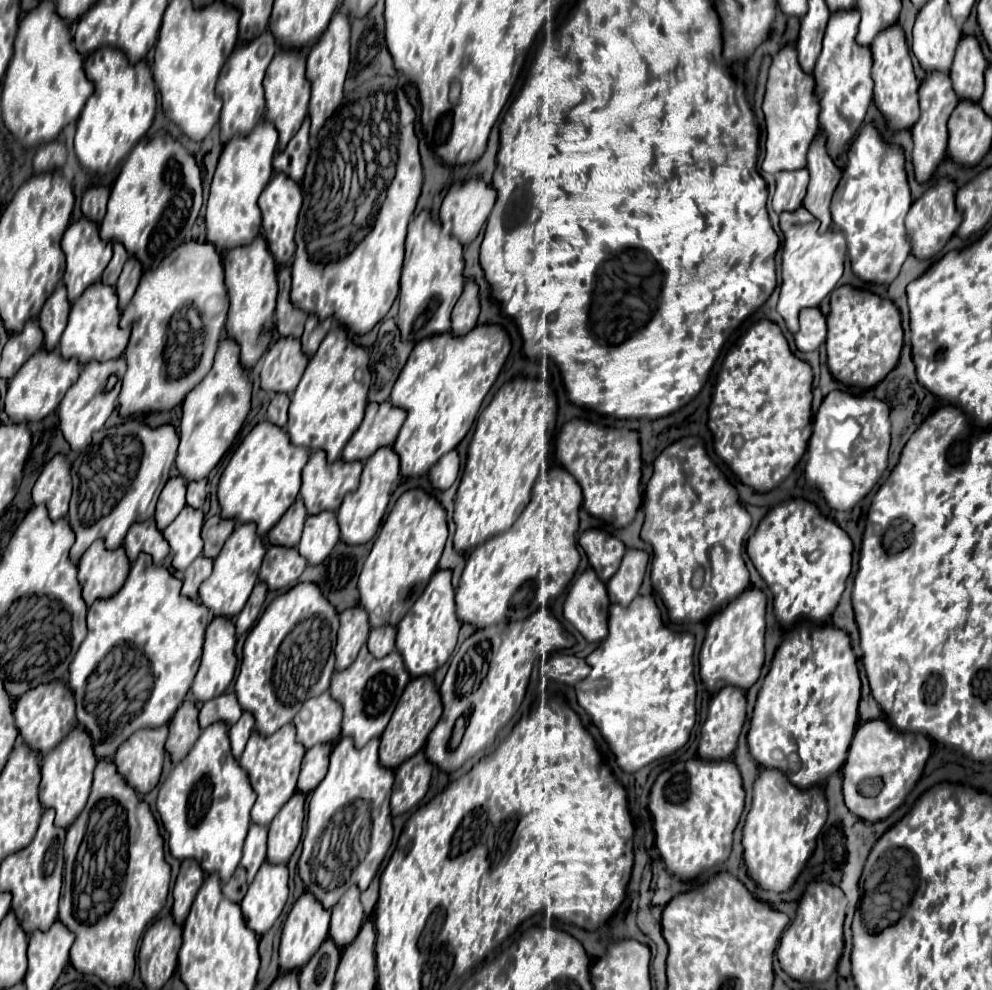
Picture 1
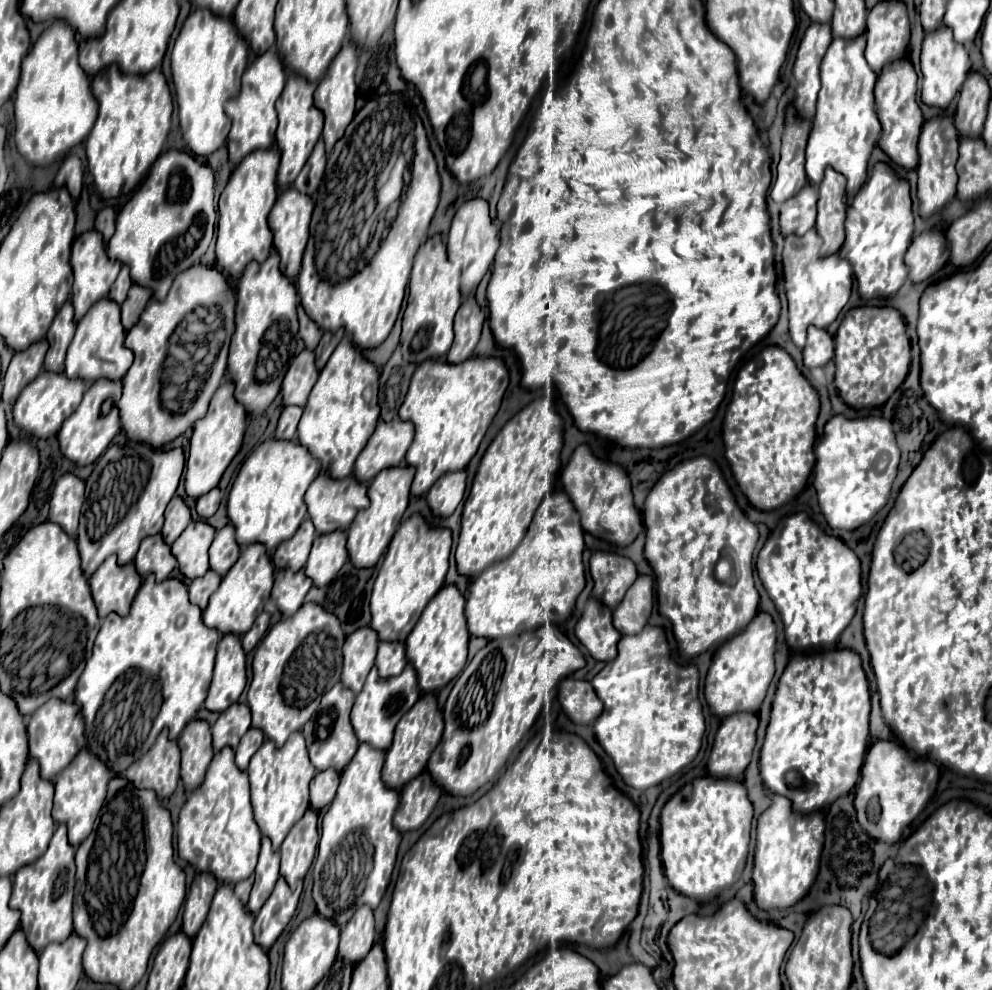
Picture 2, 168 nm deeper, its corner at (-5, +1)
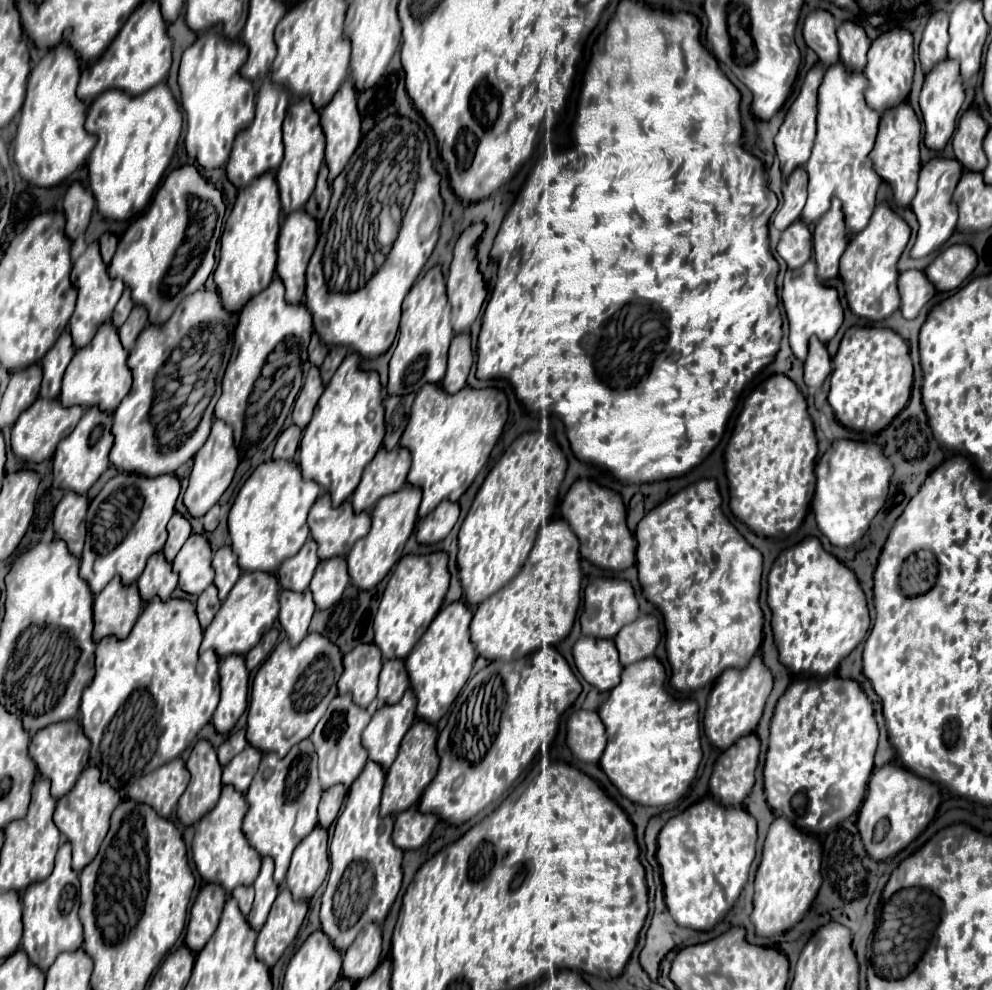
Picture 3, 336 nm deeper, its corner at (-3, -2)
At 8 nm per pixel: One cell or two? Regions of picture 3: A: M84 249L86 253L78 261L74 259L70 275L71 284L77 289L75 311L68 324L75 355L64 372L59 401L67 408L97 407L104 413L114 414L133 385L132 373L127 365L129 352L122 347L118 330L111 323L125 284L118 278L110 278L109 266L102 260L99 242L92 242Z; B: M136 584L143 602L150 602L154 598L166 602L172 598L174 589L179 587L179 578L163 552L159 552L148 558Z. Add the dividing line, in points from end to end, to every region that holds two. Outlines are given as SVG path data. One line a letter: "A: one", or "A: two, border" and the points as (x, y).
A: two, border (110, 322), (104, 322), (87, 345), (75, 350)
B: one

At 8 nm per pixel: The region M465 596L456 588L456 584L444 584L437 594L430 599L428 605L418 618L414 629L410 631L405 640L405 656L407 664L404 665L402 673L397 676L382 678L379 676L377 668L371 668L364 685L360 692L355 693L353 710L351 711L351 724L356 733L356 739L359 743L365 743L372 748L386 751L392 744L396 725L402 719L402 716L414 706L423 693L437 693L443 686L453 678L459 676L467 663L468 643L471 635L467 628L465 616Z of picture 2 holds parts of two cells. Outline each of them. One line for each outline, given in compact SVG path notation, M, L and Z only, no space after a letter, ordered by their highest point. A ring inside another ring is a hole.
M444 584L437 594L430 599L428 605L425 606L424 611L418 618L414 629L410 631L408 637L405 640L405 656L407 663L414 667L414 671L418 677L419 689L423 693L437 693L443 686L446 686L448 682L453 678L459 676L464 666L467 663L468 656L468 643L471 635L467 628L467 620L465 616L465 596L459 592L456 588L456 584Z
M407 663L397 676L382 678L377 668L371 668L360 692L355 693L351 724L359 743L386 751L392 744L396 725L402 716L420 699L423 691L419 689L418 677L414 667Z

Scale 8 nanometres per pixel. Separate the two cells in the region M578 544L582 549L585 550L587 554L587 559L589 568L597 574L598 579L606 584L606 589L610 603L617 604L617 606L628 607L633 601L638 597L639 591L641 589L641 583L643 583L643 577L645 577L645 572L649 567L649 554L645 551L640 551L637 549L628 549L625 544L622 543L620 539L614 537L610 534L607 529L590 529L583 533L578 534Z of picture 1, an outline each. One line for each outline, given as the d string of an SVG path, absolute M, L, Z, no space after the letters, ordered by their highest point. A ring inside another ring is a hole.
M593 528L579 533L578 544L587 554L589 568L593 569L598 579L607 584L621 566L626 553L625 544L605 528Z
M626 548L624 559L617 574L606 584L610 603L628 607L638 597L643 577L649 567L649 554Z

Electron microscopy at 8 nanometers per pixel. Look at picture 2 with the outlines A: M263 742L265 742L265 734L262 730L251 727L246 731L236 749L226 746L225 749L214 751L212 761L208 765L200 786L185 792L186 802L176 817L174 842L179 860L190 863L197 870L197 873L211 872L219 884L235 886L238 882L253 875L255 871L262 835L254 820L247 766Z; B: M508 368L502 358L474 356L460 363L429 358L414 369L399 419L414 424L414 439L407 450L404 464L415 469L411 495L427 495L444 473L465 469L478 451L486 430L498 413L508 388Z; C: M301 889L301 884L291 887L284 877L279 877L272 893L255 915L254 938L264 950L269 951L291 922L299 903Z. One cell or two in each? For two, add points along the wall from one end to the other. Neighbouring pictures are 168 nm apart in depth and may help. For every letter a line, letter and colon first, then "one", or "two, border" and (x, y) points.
A: two, border (235, 749), (234, 762), (240, 769), (246, 771)
B: one
C: one

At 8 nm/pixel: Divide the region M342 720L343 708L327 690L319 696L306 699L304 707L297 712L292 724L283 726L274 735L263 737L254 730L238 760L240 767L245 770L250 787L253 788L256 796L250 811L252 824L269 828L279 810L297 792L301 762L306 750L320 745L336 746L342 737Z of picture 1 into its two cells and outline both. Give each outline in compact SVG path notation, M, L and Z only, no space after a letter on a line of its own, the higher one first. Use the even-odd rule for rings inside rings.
M327 690L306 699L292 724L298 741L308 750L320 745L336 746L342 737L342 720L343 708Z
M293 724L283 726L280 731L269 737L261 736L256 730L251 734L238 763L245 770L250 787L253 788L256 796L250 811L252 824L269 828L279 810L293 798L293 794L297 792L297 782L305 752L305 747L302 747L297 739Z

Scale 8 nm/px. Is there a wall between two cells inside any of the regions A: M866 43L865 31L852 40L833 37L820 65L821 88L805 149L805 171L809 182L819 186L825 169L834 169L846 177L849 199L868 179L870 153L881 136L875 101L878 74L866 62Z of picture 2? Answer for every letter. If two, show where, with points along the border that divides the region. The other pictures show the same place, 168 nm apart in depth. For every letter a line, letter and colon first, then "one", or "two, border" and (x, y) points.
A: one

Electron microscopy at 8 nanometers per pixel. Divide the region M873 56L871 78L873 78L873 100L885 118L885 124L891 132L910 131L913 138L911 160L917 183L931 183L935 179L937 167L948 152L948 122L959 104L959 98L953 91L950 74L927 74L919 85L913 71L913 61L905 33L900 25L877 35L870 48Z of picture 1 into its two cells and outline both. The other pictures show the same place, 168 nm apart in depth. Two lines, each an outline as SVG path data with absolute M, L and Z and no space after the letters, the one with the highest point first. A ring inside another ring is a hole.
M900 25L877 35L870 48L873 56L871 78L873 78L873 100L880 113L885 118L885 124L891 132L910 131L915 126L920 116L918 101L919 83L913 71L913 61L905 33Z
M927 74L924 80L918 90L919 120L910 129L913 138L911 160L917 183L929 184L933 181L929 181L931 177L935 179L937 167L941 165L948 152L948 122L960 100L953 91L950 74Z

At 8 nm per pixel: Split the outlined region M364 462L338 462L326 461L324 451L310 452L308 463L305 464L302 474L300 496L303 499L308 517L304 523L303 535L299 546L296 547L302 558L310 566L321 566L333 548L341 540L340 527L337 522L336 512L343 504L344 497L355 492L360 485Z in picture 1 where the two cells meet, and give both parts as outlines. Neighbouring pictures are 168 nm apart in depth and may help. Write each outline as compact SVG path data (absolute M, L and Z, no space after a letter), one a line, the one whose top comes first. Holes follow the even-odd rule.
M324 451L310 452L308 463L302 474L300 496L303 499L308 516L324 514L325 511L337 512L344 497L355 492L360 485L364 462L326 461Z
M336 512L306 517L303 535L296 547L310 566L321 566L341 540Z

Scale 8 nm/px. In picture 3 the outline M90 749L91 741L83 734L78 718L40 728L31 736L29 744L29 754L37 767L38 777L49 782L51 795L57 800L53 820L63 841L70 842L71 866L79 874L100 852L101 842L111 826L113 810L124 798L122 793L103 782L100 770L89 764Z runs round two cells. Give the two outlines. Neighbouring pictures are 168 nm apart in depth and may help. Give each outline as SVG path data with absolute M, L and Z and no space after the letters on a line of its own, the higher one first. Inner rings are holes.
M78 718L40 728L40 731L31 736L30 757L37 767L38 777L49 782L54 800L67 796L76 785L80 774L90 765L90 749L91 741L83 734L83 727Z
M87 766L80 774L79 780L71 792L57 800L53 816L57 829L60 830L63 841L70 842L72 849L71 866L75 873L81 873L89 862L100 852L101 842L111 826L113 810L123 801L124 795L103 782L101 771L95 766Z

